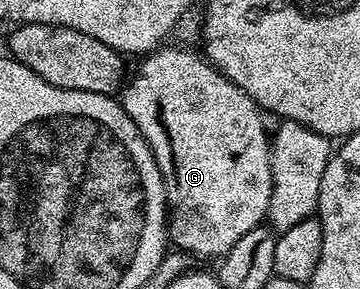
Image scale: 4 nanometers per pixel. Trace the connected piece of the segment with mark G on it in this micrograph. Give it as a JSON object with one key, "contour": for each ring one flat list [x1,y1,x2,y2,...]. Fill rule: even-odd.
{"contour":[[160,46,154,52,144,55,140,59,143,61,139,64,139,73,132,80,130,77,122,89,121,103,124,110,129,114,129,118,133,118,137,130,141,130,141,134,151,148,153,158,161,170,161,178,167,195,167,235,170,243,178,251,190,254,195,258,196,256,222,258,235,245,237,238,241,238,241,234,249,234,249,230,260,227,268,219,271,194,271,144,269,143,269,132,263,129,262,118,264,119,264,117,253,102,253,98,249,98,249,94,245,94,245,90,241,90,229,78,221,75,219,70,212,66,210,60,204,58,198,51,195,53,190,52,187,48,167,47]]}

